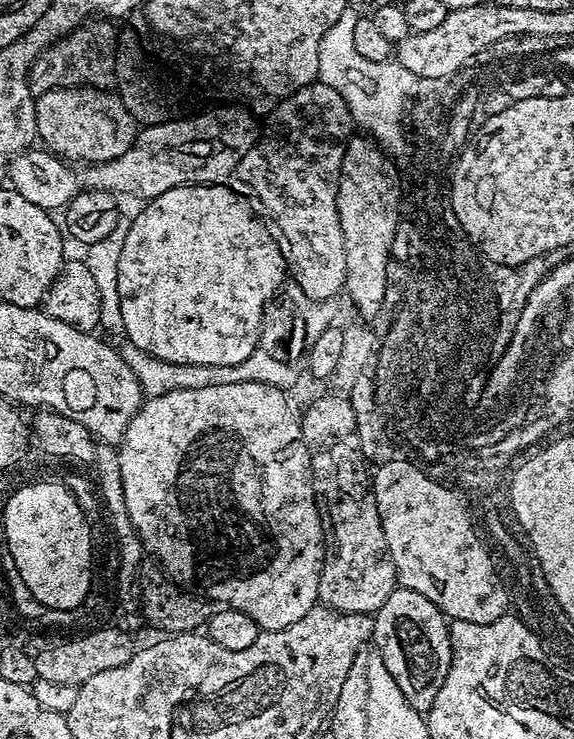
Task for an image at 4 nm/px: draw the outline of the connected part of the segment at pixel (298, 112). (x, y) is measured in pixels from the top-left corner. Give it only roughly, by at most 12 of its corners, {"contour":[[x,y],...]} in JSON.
{"contour":[[283,97],[238,177],[308,300],[341,295],[352,111]]}

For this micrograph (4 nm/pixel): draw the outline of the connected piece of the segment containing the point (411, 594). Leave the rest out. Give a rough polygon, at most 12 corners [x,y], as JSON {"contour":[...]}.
{"contour":[[397,587],[372,640],[406,702],[426,714],[452,665],[430,598]]}

